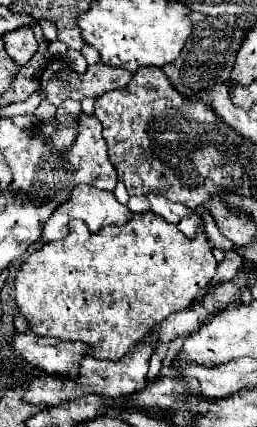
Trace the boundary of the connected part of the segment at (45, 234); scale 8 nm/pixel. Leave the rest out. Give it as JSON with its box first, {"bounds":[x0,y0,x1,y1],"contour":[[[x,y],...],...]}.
{"bounds":[41,184,131,242],"contour":[[[79,184],[79,186],[73,188],[71,198],[69,198],[67,202],[63,202],[63,204],[51,214],[51,218],[43,224],[43,228],[41,228],[41,238],[43,238],[43,242],[53,242],[53,240],[59,240],[59,238],[67,236],[67,222],[73,220],[73,218],[81,218],[81,220],[89,226],[91,232],[99,232],[99,230],[105,228],[105,226],[111,226],[111,224],[119,226],[119,224],[123,224],[123,222],[129,222],[129,220],[131,220],[131,212],[129,212],[127,206],[123,206],[123,204],[117,202],[117,198],[113,196],[113,192],[103,192],[103,190],[93,188],[93,186]]]}

